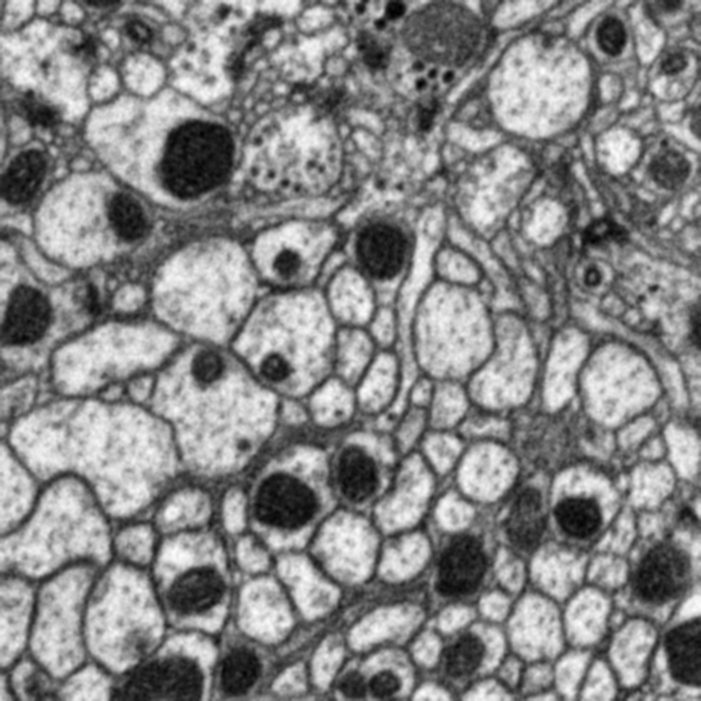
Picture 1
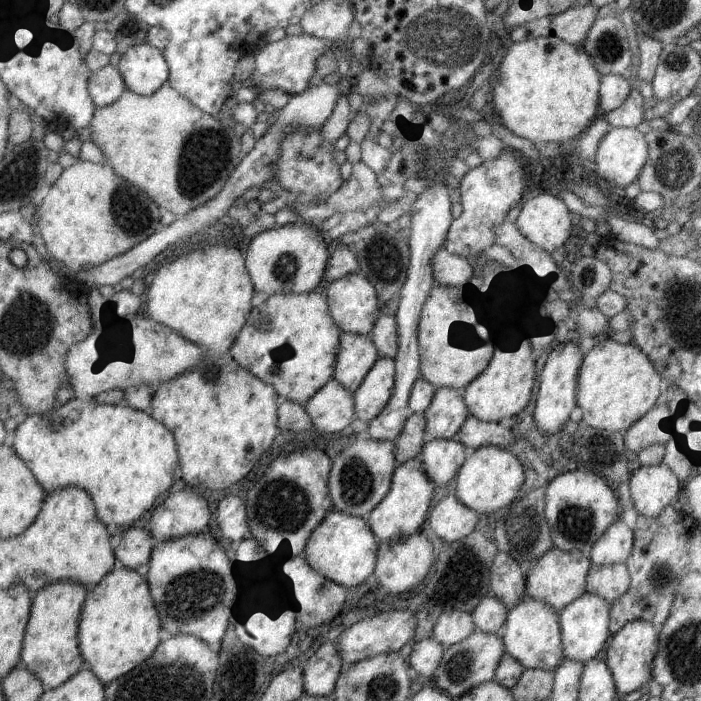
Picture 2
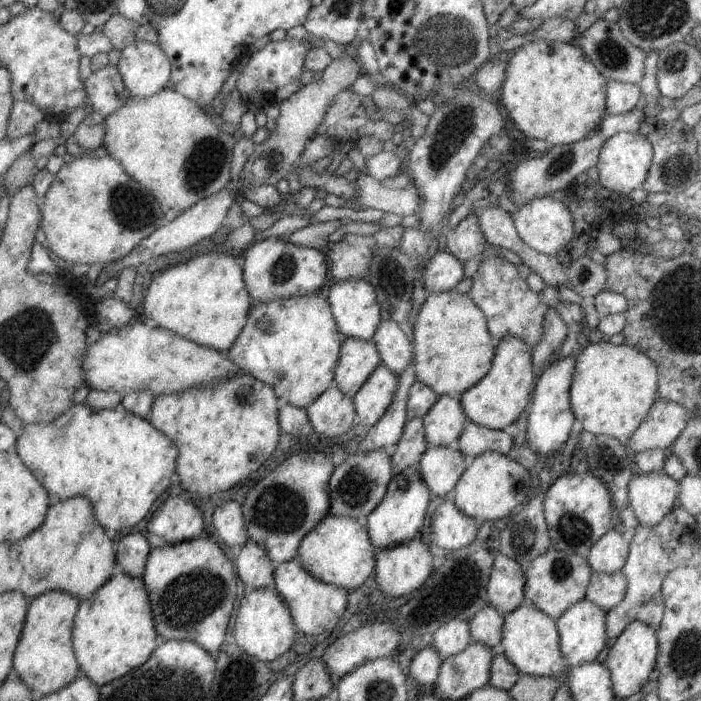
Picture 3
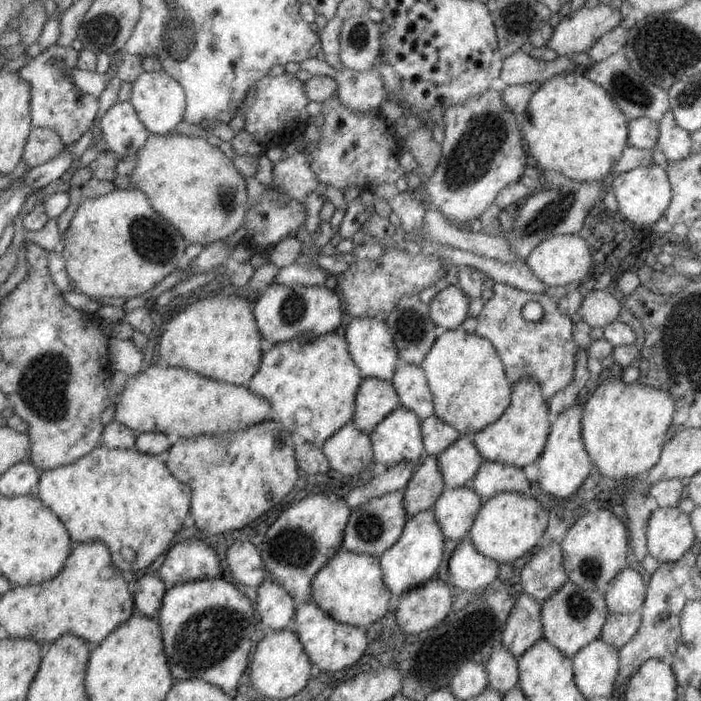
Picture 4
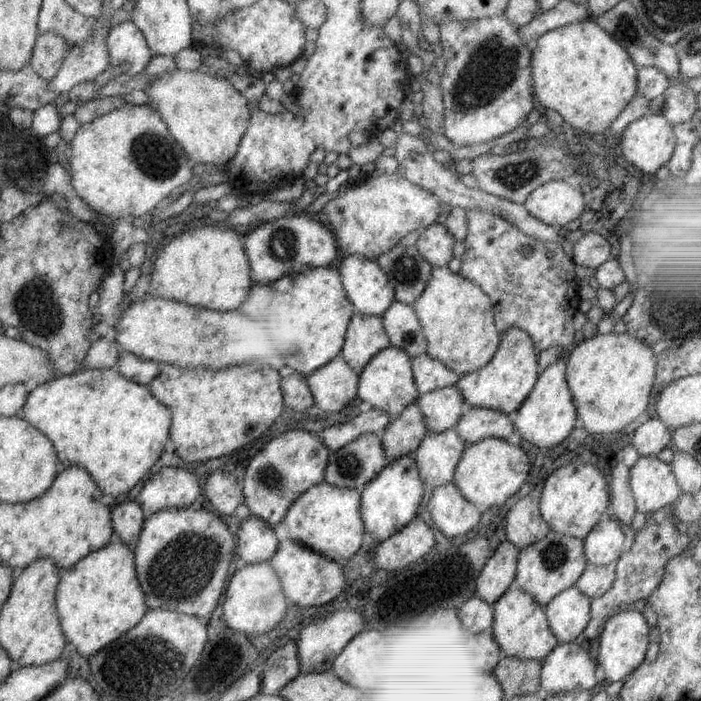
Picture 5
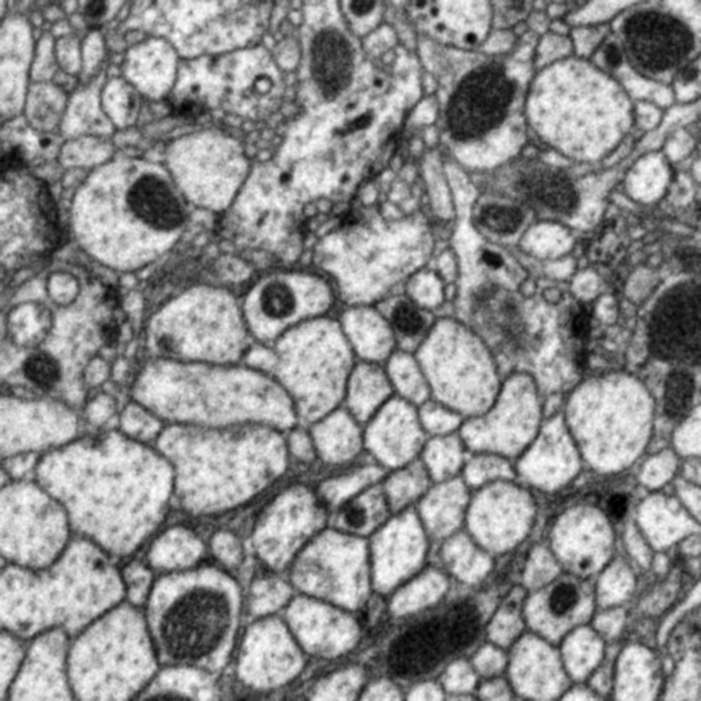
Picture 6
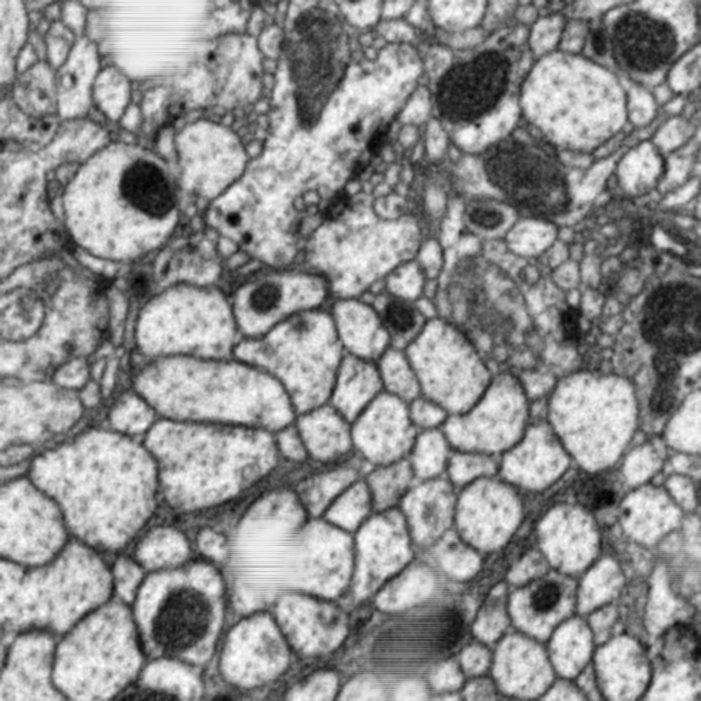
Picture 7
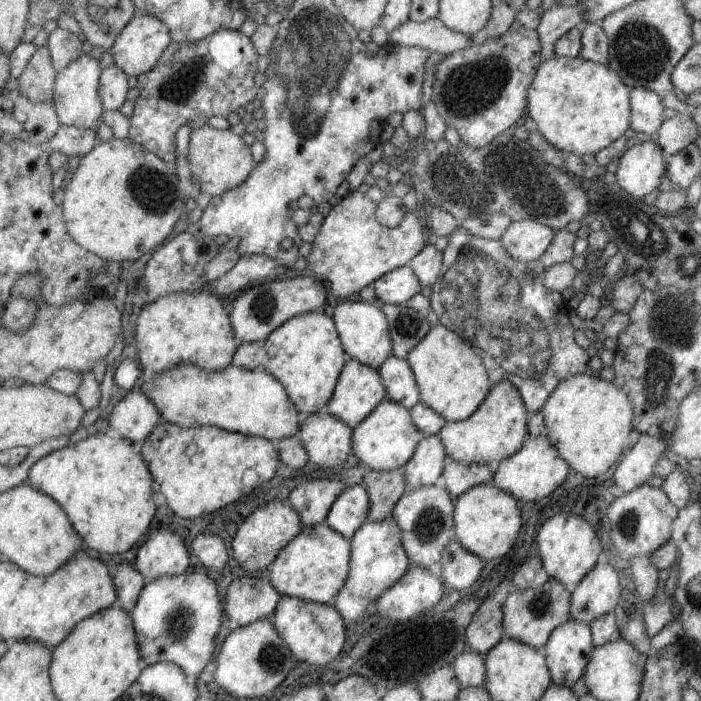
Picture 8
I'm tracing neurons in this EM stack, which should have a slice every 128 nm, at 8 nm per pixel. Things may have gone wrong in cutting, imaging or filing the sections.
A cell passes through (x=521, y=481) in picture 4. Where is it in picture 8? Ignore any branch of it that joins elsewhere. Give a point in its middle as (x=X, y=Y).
(x=456, y=477)

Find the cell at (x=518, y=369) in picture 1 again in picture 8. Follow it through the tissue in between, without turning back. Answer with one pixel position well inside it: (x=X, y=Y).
(x=498, y=429)

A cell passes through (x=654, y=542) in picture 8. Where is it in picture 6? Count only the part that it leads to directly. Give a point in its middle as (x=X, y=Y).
(x=661, y=519)

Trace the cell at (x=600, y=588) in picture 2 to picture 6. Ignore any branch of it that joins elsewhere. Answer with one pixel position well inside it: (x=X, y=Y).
(x=610, y=623)

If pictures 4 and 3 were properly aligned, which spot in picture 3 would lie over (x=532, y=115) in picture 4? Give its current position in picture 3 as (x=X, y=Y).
(x=518, y=83)

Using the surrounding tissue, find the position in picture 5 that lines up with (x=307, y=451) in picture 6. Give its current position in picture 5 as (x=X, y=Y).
(x=300, y=404)

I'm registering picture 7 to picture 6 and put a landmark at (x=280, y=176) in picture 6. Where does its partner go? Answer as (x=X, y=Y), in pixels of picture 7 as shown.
(x=270, y=166)

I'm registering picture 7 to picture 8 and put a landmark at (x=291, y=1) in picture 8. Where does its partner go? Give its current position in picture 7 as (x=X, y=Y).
(x=291, y=1)

